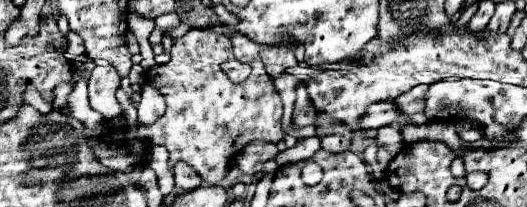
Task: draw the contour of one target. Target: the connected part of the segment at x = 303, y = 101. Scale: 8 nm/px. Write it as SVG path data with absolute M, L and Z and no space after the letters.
M303 85L297 87L297 101L295 101L295 113L293 113L293 123L303 127L303 125L311 125L317 119L317 111L313 111L313 105L309 105L307 99L307 91Z

